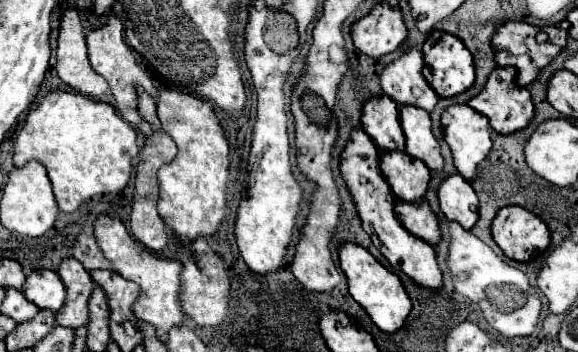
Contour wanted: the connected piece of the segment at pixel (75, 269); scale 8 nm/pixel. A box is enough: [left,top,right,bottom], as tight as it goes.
[56,258,94,328]

